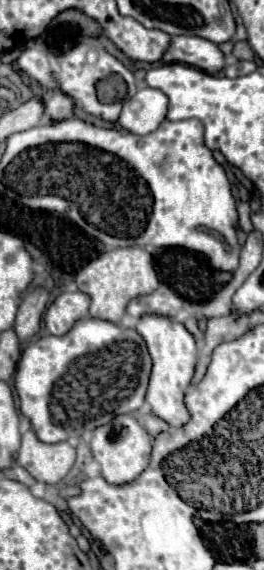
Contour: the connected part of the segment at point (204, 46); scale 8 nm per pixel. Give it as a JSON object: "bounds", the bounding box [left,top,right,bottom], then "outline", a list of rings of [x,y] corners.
{"bounds":[163,36,225,74],"outline":[[[171,36],[171,44],[163,54],[163,62],[189,64],[209,74],[215,74],[223,68],[225,56],[217,44],[199,38],[199,36]]]}

